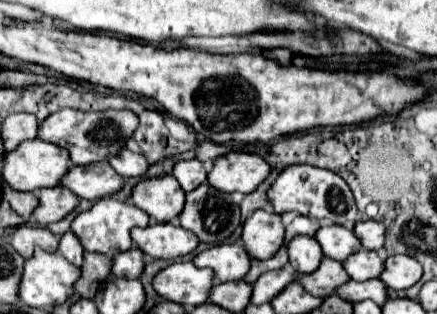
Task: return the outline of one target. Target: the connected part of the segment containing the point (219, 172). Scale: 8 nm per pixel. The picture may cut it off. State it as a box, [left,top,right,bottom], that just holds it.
[208,152,270,192]

